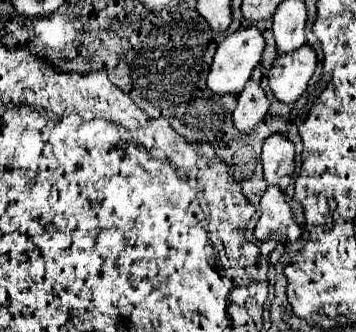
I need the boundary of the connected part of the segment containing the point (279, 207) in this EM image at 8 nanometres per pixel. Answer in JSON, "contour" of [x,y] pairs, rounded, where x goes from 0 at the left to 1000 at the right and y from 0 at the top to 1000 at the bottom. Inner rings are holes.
{"contour":[[[753,563],[730,605],[730,623],[736,648],[713,690],[713,714],[725,726],[798,720],[826,732],[843,720],[843,678],[826,666],[820,636],[803,611],[803,587],[787,575],[787,563]]]}

